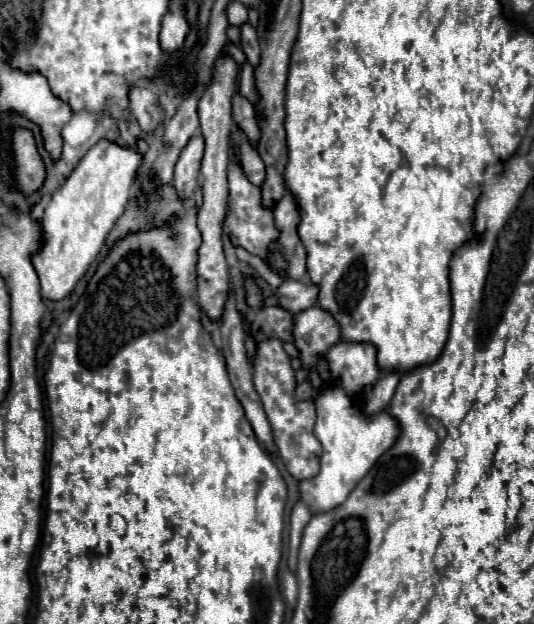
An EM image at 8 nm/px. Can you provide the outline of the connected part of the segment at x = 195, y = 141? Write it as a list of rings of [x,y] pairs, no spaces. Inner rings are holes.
[[[195,135],[189,139],[189,143],[183,147],[183,151],[177,159],[173,185],[175,185],[175,189],[183,201],[187,201],[193,195],[193,191],[197,189],[203,149],[205,149],[203,135]]]

